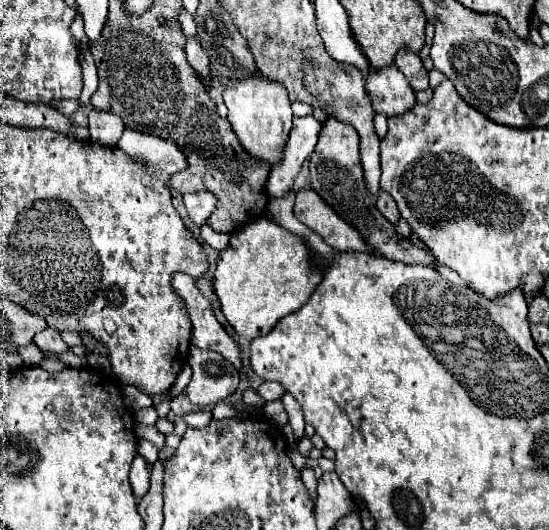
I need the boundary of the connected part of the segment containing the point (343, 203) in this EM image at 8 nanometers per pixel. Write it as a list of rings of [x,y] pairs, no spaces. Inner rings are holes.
[[[329,115],[323,121],[319,143],[315,145],[313,155],[309,157],[309,173],[311,173],[313,191],[319,193],[325,199],[325,203],[329,203],[329,207],[335,209],[337,215],[341,215],[341,219],[357,227],[369,247],[373,247],[377,253],[393,261],[417,263],[417,265],[437,269],[437,261],[431,255],[431,251],[415,247],[409,239],[401,239],[395,233],[395,227],[377,211],[373,195],[365,191],[365,181],[363,181],[363,171],[361,171],[361,161],[359,161],[359,135],[353,125],[343,123],[335,119],[333,115]]]

